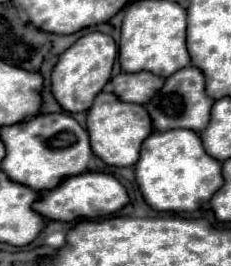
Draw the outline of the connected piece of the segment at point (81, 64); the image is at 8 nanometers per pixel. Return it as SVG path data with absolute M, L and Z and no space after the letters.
M93 31L83 35L77 43L73 43L57 61L53 75L51 75L51 89L59 105L69 113L87 111L97 93L109 83L113 63L117 59L117 45L111 35Z

